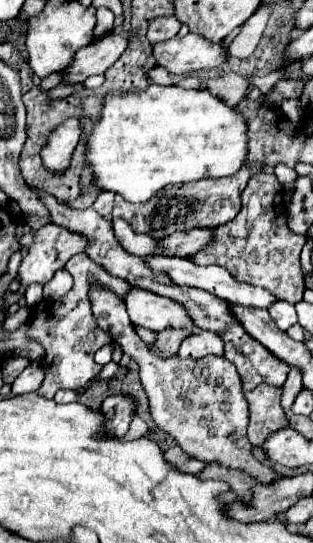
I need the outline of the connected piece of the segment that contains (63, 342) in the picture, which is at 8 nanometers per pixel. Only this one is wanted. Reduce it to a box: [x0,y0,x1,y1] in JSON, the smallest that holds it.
[29,253,132,399]

